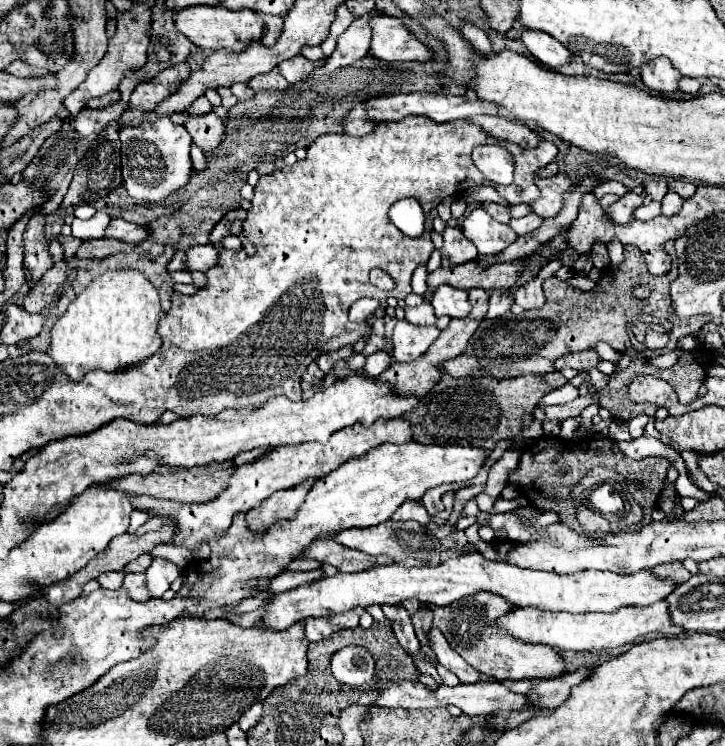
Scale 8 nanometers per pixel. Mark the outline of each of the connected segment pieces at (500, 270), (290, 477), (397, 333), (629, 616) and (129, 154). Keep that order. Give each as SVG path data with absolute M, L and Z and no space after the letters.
M527 258L515 262L493 264L489 268L481 268L475 262L467 262L451 268L437 268L427 276L427 290L435 292L441 284L449 284L459 290L485 288L485 290L507 290L515 284L519 270L525 266Z
M401 418L395 420L377 420L371 426L347 426L345 430L337 430L337 434L331 436L329 442L321 444L321 442L303 442L299 446L281 446L281 448L271 448L267 450L259 460L243 464L235 470L235 474L229 478L227 488L213 498L213 502L203 502L203 504L181 504L181 502L173 502L173 500L161 500L161 498L153 498L153 496L129 496L129 500L133 502L135 510L141 512L149 512L151 516L159 516L159 518L167 518L175 524L175 536L173 536L173 546L183 546L187 550L197 548L201 542L211 542L213 538L219 536L219 532L229 530L233 516L237 512L247 512L255 506L259 506L263 500L267 500L273 492L277 490L287 490L293 486L299 486L301 482L307 480L319 480L325 474L329 474L331 470L335 470L337 466L341 466L343 462L347 462L349 458L361 456L367 450L391 442L391 444L401 444L401 442L409 442L411 440L411 432L409 432L409 424Z
M397 320L393 330L393 356L399 362L413 362L437 340L437 326L413 326L405 320Z
M665 600L655 602L653 606L627 606L611 614L603 612L569 614L569 612L541 612L533 608L515 608L509 614L497 618L493 626L507 628L509 634L521 642L547 644L559 650L609 650L623 646L627 642L635 642L637 638L651 632L661 632L667 636L679 636L683 632L683 628L671 622Z
M163 116L157 122L143 122L131 128L125 126L119 130L119 138L123 182L131 198L145 204L155 204L163 202L171 192L187 184L193 172L193 164L189 158L191 136L181 124L173 124L169 116Z

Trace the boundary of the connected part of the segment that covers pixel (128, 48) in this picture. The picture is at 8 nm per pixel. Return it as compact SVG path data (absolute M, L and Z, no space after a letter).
M135 4L133 10L129 12L119 12L117 14L117 32L115 36L109 40L109 48L105 52L105 56L101 58L101 62L89 72L87 80L77 88L73 90L65 102L63 102L63 108L69 112L69 116L77 116L83 106L87 104L89 98L95 98L95 96L103 96L111 90L117 88L119 80L131 70L131 68L141 68L145 62L147 62L147 46L149 46L149 30L151 30L151 10L149 6L145 4Z

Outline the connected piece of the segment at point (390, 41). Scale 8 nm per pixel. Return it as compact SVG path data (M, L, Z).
M377 14L369 20L373 30L369 54L387 62L407 62L407 60L431 60L431 52L419 40L415 40L403 26L399 18Z

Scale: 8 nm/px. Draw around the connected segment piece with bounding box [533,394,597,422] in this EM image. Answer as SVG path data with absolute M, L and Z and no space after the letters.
M579 396L579 398L575 398L573 402L569 402L569 404L561 404L561 406L537 406L535 408L535 412L533 412L533 416L535 416L535 420L539 420L539 422L545 422L545 420L557 420L557 422L563 422L563 420L567 420L567 418L575 418L575 416L579 416L581 414L581 410L585 408L585 406L589 406L589 404L597 404L597 396Z

